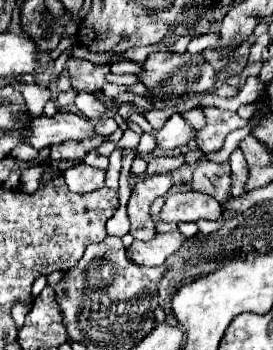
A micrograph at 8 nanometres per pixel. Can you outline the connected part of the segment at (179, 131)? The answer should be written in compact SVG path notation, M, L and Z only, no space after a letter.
M133 112L131 113L131 120L141 126L144 131L149 132L153 138L156 138L156 144L160 148L166 148L166 150L184 148L194 138L194 134L196 134L194 126L178 112L168 118L168 122L164 124L162 130L153 129L142 115Z

